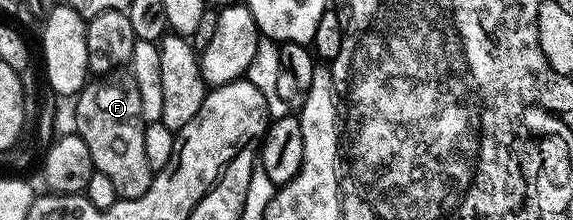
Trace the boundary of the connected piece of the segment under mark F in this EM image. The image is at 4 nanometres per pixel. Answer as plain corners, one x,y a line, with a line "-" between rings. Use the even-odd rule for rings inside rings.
114,73
109,77
87,82
76,96
76,131
84,145
88,145
88,153
92,153
94,170
104,173
104,177
112,181
119,199
135,199
148,193
156,173
148,165
148,157
144,153
146,123
140,109
140,89
136,89
133,77
126,73

